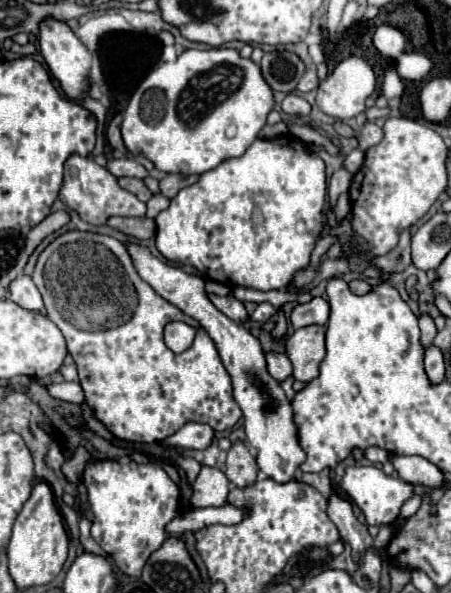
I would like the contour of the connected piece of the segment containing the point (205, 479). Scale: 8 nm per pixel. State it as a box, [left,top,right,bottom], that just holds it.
[190,466,230,508]

